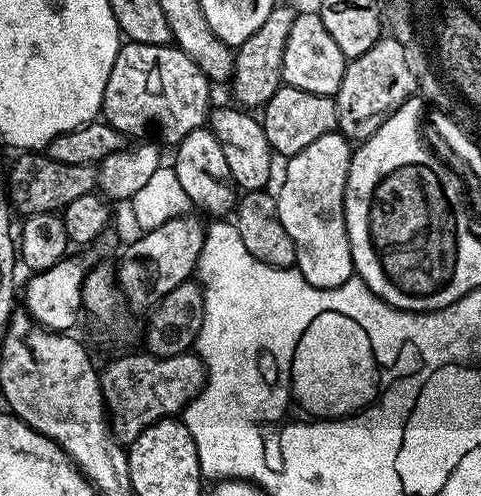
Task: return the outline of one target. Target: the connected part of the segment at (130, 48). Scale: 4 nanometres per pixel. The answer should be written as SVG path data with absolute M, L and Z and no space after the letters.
M125 42L121 46L118 57L110 69L110 77L106 81L104 90L104 106L102 108L103 122L109 123L115 131L131 137L139 133L143 127L153 123L160 130L160 135L169 145L175 145L194 129L205 126L210 115L208 103L208 80L202 73L200 66L175 45L140 44Z

